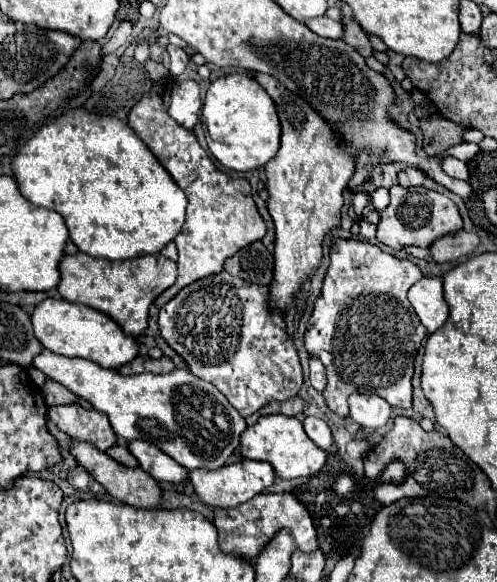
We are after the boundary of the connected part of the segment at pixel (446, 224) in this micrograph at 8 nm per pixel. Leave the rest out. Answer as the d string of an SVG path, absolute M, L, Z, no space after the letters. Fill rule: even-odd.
M391 187L391 203L385 211L381 211L381 223L377 227L377 239L385 243L391 249L403 249L403 247L423 247L429 249L433 241L441 239L443 235L451 231L459 231L463 227L461 215L457 205L431 189L425 187Z

